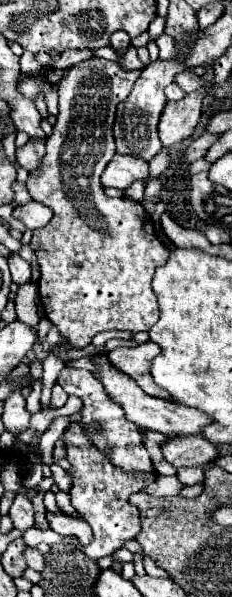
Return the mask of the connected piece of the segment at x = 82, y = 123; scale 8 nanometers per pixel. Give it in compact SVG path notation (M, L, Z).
M89 58L67 70L65 78L57 84L59 88L59 114L53 134L47 138L47 152L41 158L39 168L27 178L27 188L33 200L49 206L53 210L53 220L49 228L33 230L31 248L37 254L41 278L39 278L39 298L45 308L45 316L57 326L63 338L67 338L65 348L85 348L91 344L93 336L103 330L151 330L159 320L159 304L151 288L153 274L169 258L167 246L157 238L155 226L141 202L129 198L107 198L101 186L101 172L115 156L113 122L115 108L123 102L139 78L141 72L123 72L119 62Z

